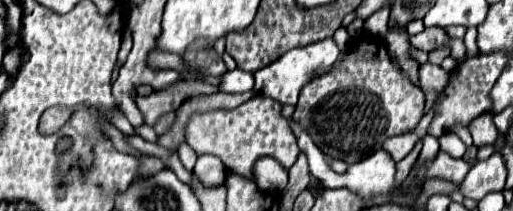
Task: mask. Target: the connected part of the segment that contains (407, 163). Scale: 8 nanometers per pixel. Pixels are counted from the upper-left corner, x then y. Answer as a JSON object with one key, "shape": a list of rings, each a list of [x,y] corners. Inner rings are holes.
{"shape":[[[423,139],[418,140],[418,144],[415,145],[413,150],[404,159],[402,159],[400,162],[397,163],[396,180],[394,183],[396,184],[396,186],[400,186],[400,184],[402,184],[407,178],[407,176],[409,175],[421,151],[422,142],[423,142]]]}

